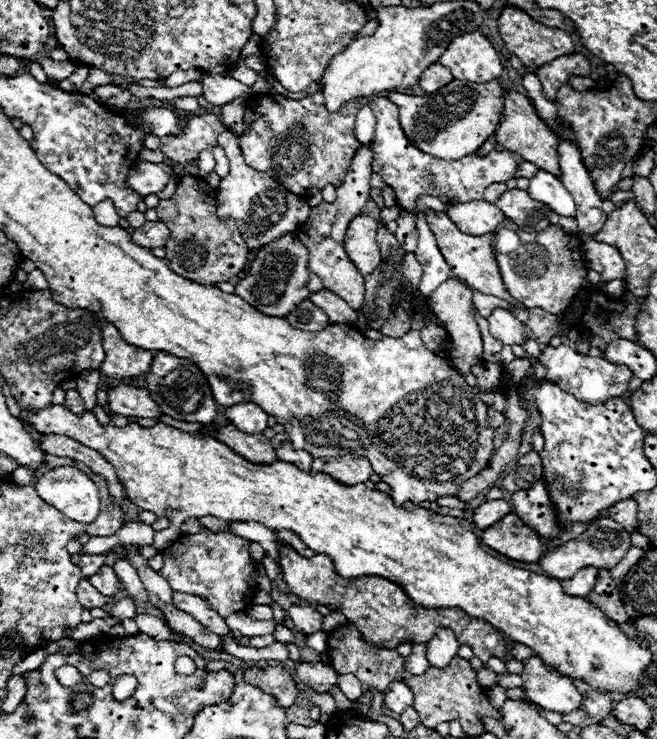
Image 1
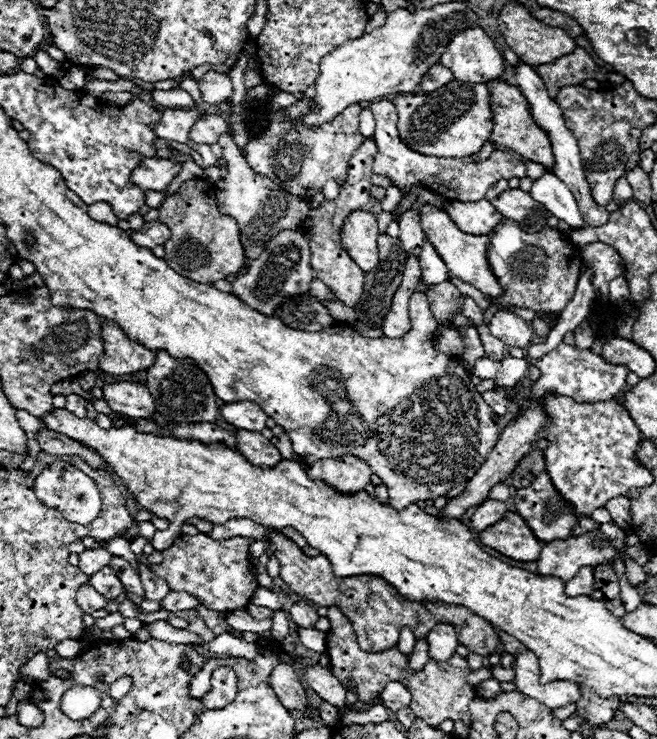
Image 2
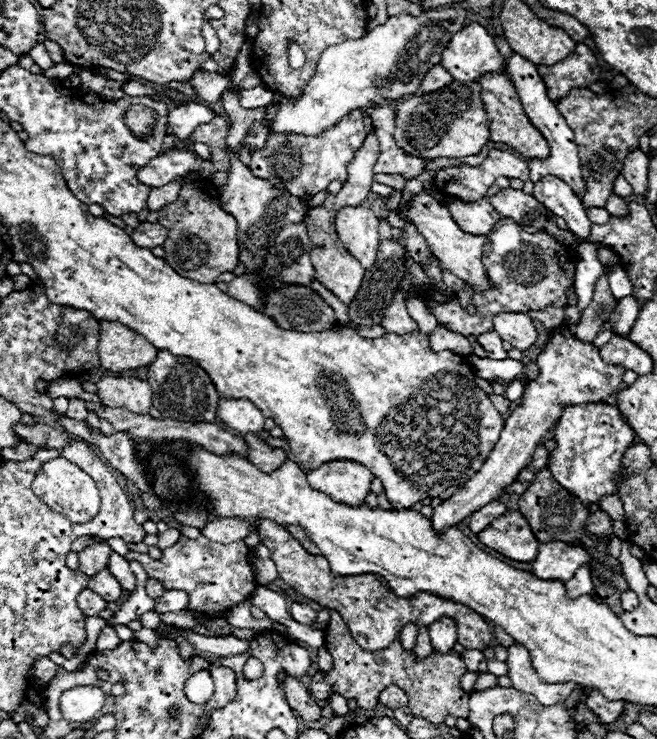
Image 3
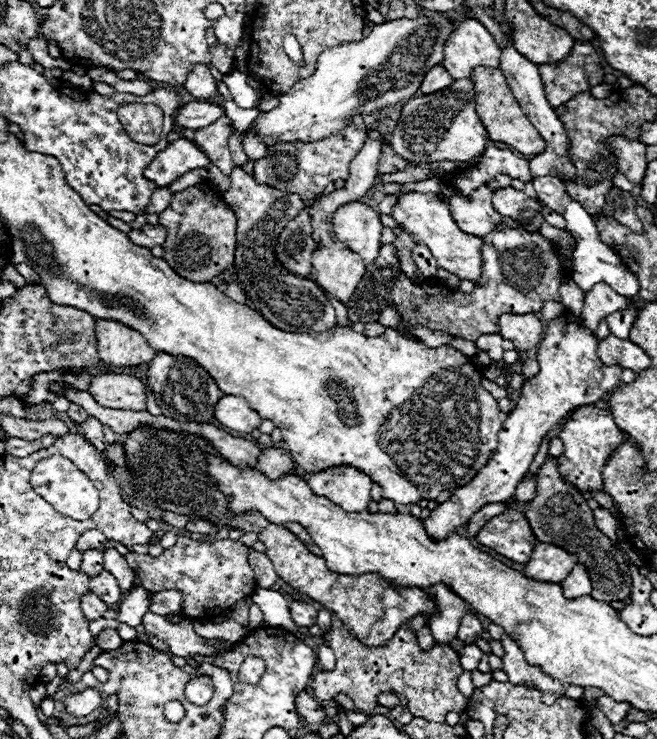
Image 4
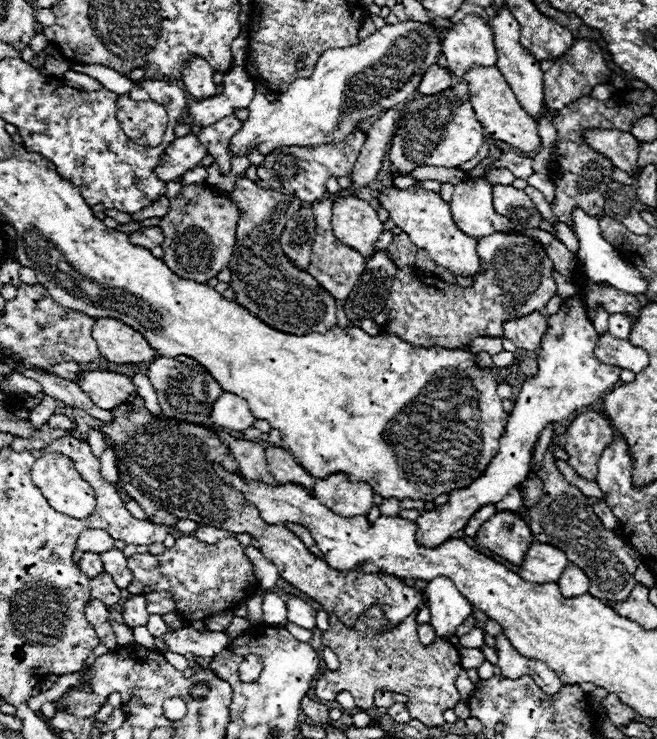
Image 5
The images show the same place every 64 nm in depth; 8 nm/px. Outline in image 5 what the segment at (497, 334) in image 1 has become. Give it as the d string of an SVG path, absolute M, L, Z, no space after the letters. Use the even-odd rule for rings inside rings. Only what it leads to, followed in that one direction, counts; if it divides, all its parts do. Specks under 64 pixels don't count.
M532 312L516 320L506 320L502 326L504 326L504 338L512 340L522 350L536 350L548 328L546 318L538 312Z

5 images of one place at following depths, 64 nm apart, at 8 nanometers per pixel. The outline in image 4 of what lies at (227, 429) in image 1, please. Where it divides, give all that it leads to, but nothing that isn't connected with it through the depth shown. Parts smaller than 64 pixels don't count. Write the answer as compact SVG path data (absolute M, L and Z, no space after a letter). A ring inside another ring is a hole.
M264 448L258 456L256 468L268 478L278 478L290 472L294 468L294 462L292 462L290 452L284 448Z

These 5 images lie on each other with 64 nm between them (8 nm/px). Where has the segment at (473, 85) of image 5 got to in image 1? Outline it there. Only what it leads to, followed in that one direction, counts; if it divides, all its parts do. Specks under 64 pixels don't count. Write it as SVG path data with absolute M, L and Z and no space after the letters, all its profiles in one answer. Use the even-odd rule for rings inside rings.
M508 90L504 94L504 110L502 110L502 122L498 124L498 130L494 132L496 142L508 148L510 152L520 154L526 162L532 162L534 166L542 170L550 170L550 174L560 178L560 166L558 166L558 136L538 118L536 108L532 102L514 90Z

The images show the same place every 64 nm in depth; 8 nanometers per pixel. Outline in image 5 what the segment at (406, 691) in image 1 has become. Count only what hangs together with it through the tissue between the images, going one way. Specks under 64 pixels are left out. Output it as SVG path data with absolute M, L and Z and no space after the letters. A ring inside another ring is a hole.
M378 690L378 694L376 694L376 698L374 698L374 706L376 708L390 708L392 704L396 704L396 702L400 702L400 704L406 704L408 702L408 698L404 696L404 694L396 694L396 692L386 692L386 690Z

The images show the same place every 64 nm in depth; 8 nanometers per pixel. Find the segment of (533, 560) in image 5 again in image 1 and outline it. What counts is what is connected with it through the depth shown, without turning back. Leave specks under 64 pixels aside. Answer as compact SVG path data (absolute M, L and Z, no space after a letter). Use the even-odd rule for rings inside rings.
M610 516L608 518L600 518L596 522L592 522L588 526L588 530L578 536L576 540L570 540L566 542L564 546L560 546L558 550L552 550L552 552L546 552L542 558L540 558L540 566L542 570L552 576L552 578L558 578L558 580L566 580L566 578L572 578L580 568L586 568L586 566L596 566L596 568L606 568L606 570L612 570L626 554L628 550L632 548L632 542L630 542L630 532L618 524L616 520L612 520Z

